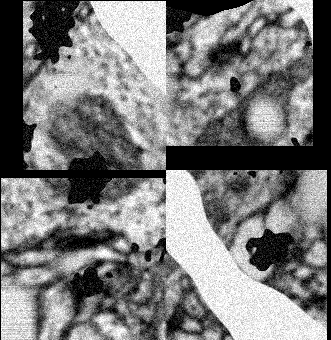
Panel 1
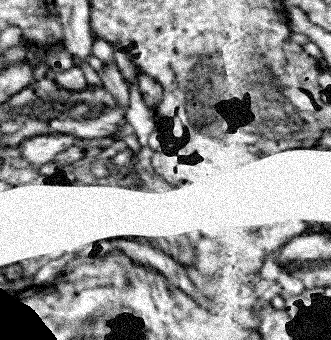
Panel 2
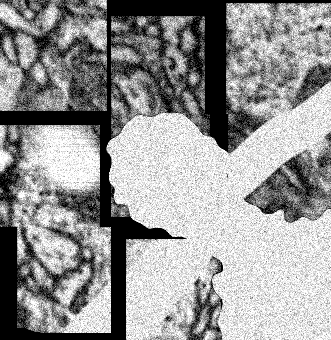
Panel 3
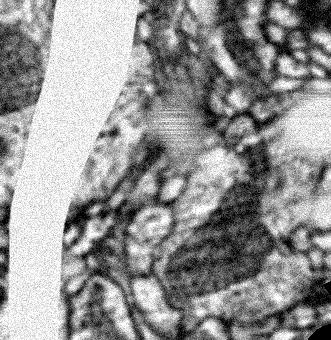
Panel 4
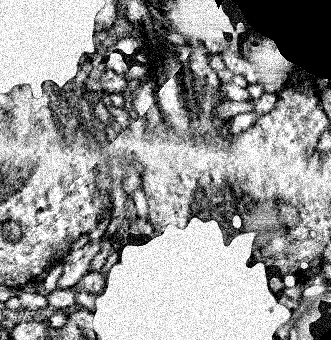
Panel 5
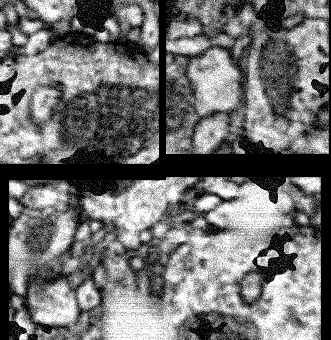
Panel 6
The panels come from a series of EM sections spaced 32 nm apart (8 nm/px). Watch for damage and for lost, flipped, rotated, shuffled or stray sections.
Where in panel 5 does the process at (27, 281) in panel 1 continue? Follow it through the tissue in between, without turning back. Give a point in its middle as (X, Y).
(229, 90)

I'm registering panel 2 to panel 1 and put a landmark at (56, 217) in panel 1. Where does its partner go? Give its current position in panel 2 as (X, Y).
(168, 78)

